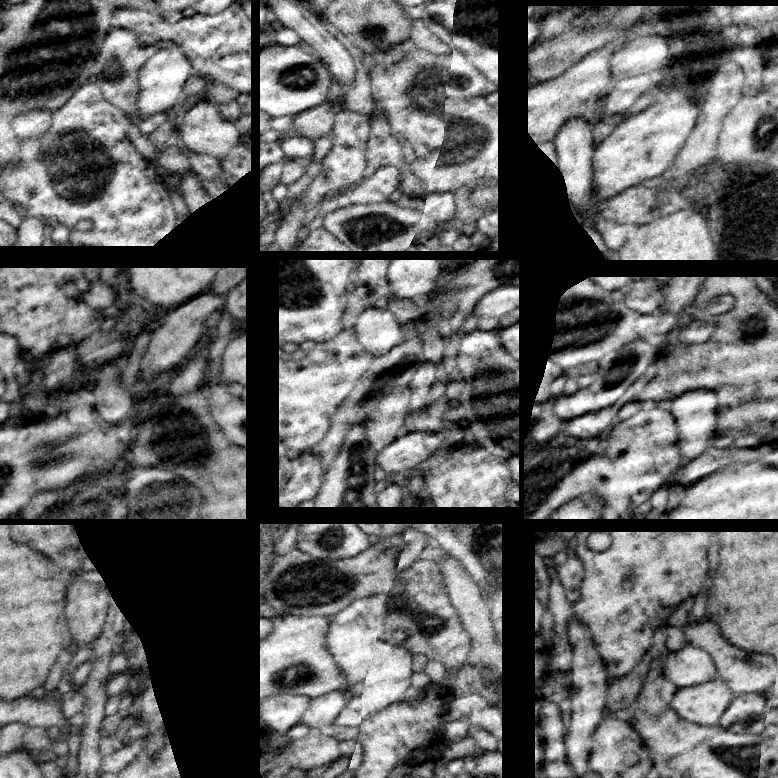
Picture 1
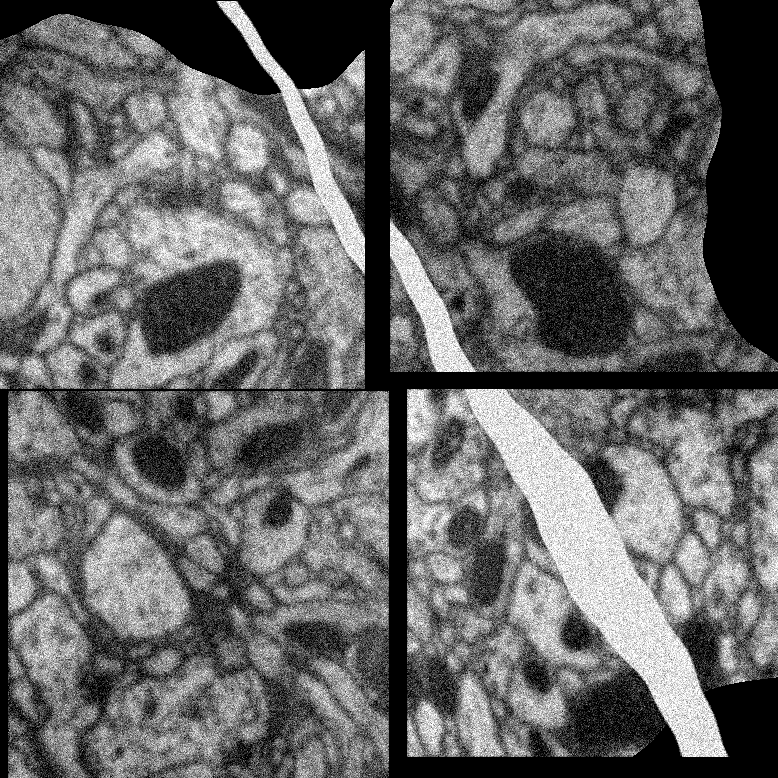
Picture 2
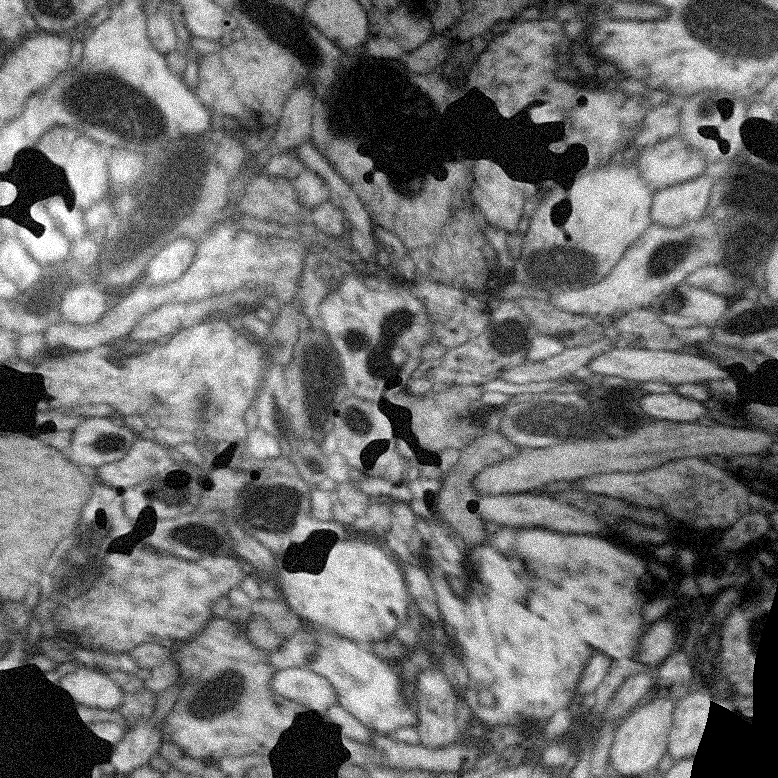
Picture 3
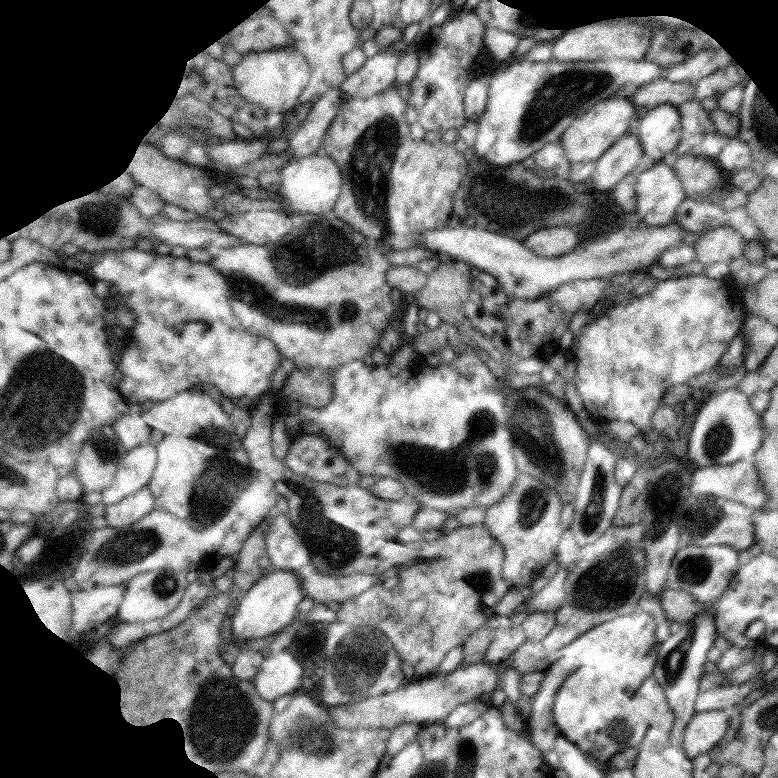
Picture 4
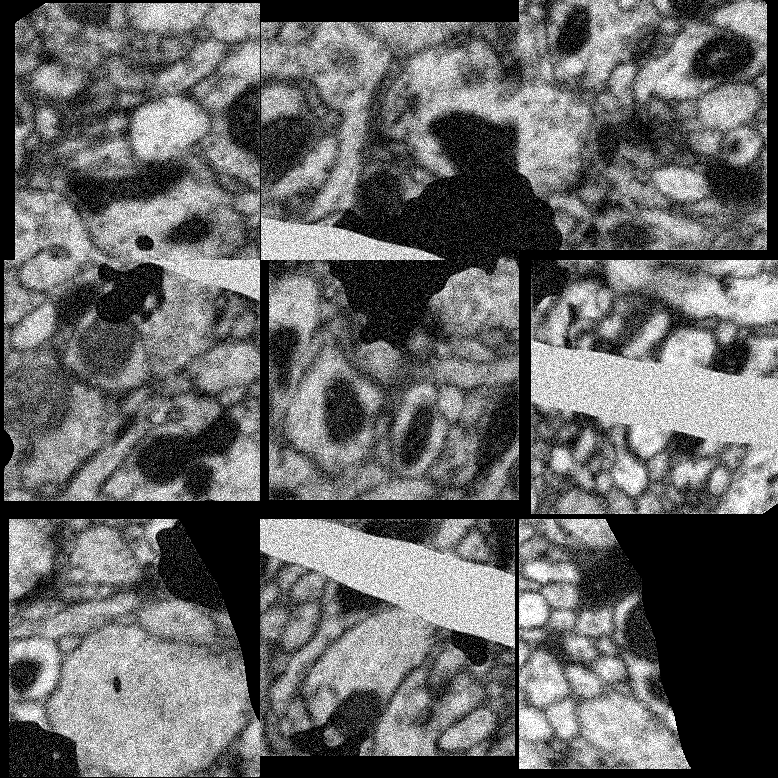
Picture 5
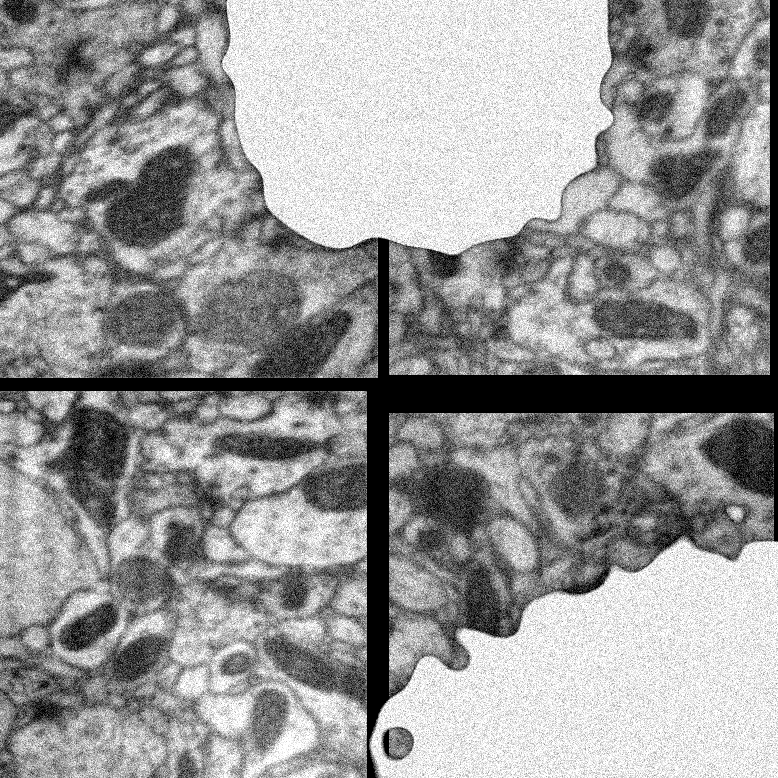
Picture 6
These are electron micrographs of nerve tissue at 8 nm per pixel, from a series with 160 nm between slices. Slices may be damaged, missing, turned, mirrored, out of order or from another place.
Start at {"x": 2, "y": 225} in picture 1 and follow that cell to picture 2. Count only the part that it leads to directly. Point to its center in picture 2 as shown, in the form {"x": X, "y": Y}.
{"x": 749, "y": 367}

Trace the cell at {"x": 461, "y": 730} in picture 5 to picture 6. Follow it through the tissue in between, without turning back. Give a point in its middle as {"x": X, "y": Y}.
{"x": 244, "y": 408}

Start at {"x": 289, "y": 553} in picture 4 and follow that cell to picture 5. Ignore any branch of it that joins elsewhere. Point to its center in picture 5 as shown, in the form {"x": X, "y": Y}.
{"x": 348, "y": 67}

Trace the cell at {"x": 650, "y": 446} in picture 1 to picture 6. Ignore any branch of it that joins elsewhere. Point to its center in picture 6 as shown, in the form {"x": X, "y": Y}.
{"x": 272, "y": 455}

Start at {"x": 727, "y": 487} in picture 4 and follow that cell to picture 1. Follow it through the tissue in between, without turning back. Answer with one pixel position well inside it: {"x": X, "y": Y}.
{"x": 744, "y": 716}

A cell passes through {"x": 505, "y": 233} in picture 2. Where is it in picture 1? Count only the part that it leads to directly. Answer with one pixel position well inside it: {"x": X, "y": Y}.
{"x": 246, "y": 54}

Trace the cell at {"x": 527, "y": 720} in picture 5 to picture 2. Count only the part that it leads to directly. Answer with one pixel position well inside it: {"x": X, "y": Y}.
{"x": 146, "y": 109}

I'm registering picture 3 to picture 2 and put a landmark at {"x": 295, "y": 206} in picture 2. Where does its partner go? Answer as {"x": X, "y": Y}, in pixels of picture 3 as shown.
{"x": 159, "y": 298}

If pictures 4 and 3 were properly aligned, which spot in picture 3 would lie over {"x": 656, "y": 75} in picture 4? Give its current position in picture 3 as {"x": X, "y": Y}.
{"x": 7, "y": 144}

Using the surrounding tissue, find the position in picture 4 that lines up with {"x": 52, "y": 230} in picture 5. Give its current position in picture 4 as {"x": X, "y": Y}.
{"x": 186, "y": 302}

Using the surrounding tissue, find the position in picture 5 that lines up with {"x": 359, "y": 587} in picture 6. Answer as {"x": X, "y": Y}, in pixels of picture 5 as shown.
{"x": 310, "y": 632}

